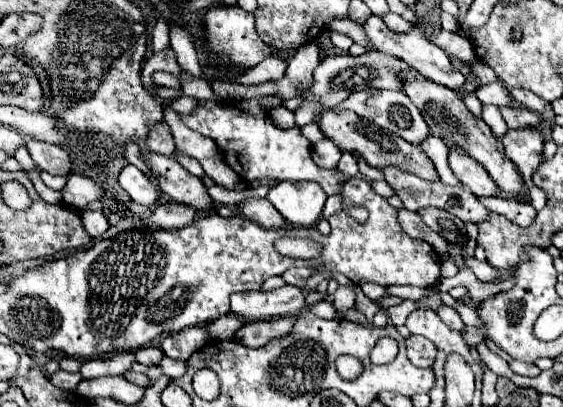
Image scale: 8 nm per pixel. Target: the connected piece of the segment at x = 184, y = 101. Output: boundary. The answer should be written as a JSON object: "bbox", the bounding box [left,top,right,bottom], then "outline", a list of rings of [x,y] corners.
{"bbox":[168,95,197,114],"outline":[[[182,95],[175,99],[175,101],[168,104],[168,106],[178,113],[189,114],[197,107],[197,100],[186,95]]]}

